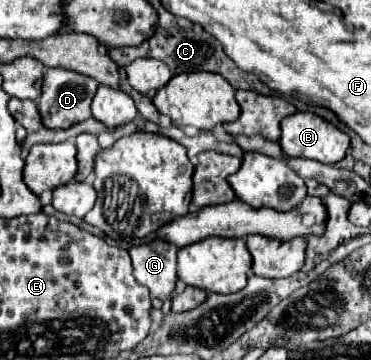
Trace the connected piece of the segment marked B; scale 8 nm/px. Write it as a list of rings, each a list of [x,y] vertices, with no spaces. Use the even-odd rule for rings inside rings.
[[[295,112],[287,118],[283,118],[279,144],[287,156],[309,158],[309,160],[317,160],[321,164],[337,164],[339,160],[345,158],[345,152],[349,148],[349,136],[345,132],[341,132],[337,126],[323,120],[321,116],[315,116],[311,112]]]

